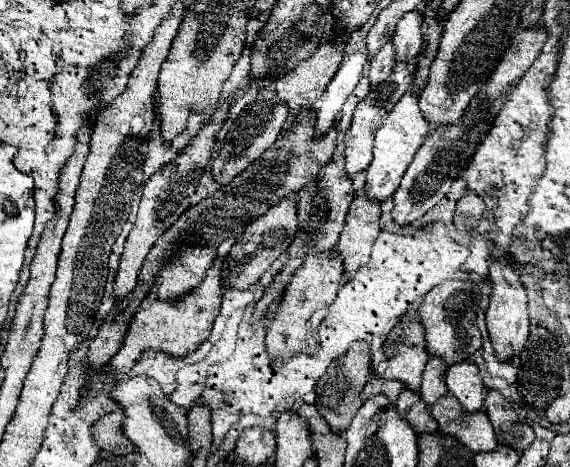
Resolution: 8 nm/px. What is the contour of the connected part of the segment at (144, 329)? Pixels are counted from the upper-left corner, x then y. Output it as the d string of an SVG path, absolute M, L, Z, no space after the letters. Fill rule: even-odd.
M216 257L212 267L208 267L204 281L196 289L186 293L186 297L180 297L176 303L156 299L144 305L142 309L138 309L128 325L128 333L122 341L120 351L110 359L112 365L110 375L116 375L118 371L130 373L132 365L136 363L136 357L140 357L144 349L164 349L174 357L186 357L188 353L192 353L204 341L204 337L210 335L212 323L218 317L220 301L224 293L220 285L220 271L222 271L222 257Z

